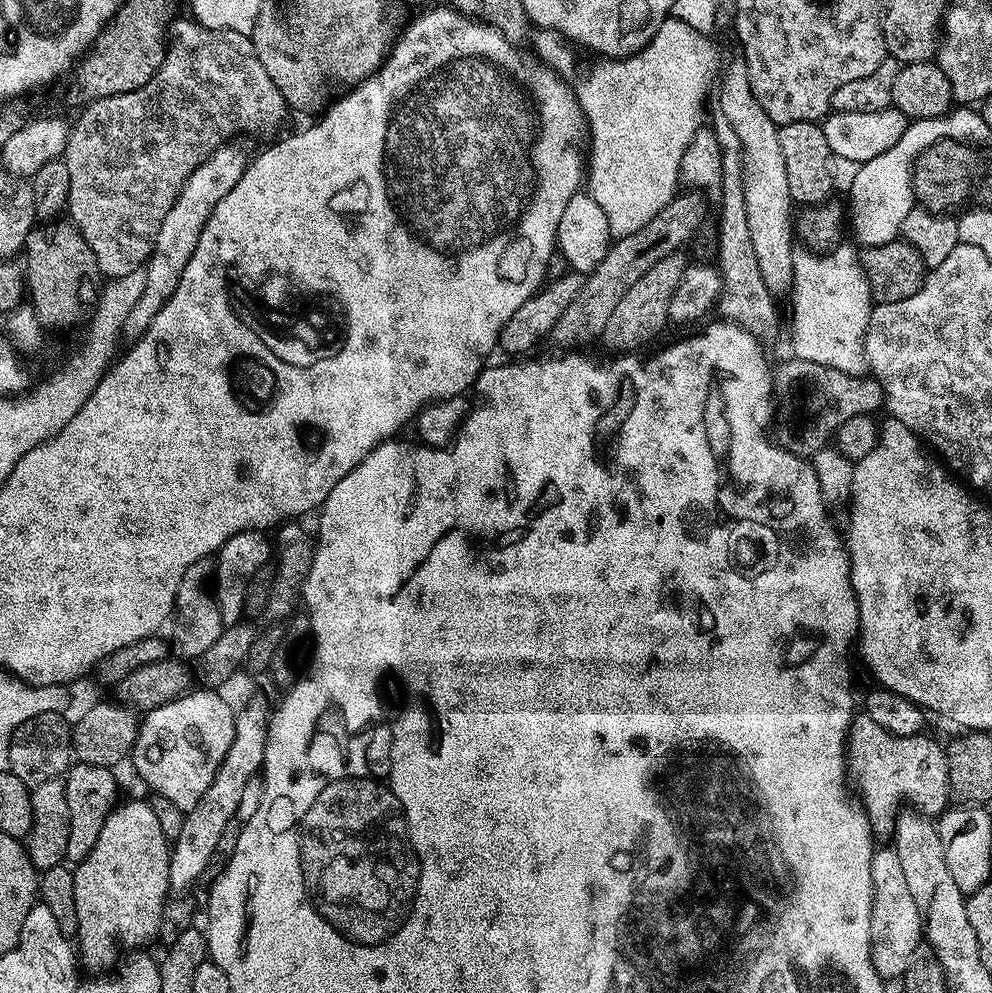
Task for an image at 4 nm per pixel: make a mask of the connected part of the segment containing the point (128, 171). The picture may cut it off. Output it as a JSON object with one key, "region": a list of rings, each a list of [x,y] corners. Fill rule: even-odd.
{"region":[[[191,18],[180,19],[173,19],[168,26],[166,33],[168,41],[164,50],[164,61],[150,80],[144,86],[138,86],[138,90],[98,98],[93,104],[85,104],[77,115],[81,116],[77,118],[76,124],[74,120],[68,134],[68,145],[62,157],[70,170],[70,194],[68,195],[66,212],[67,215],[72,215],[69,216],[71,223],[76,225],[82,238],[86,238],[90,250],[94,250],[94,258],[98,262],[101,273],[108,278],[130,274],[130,270],[141,267],[147,261],[148,254],[152,251],[152,241],[156,239],[158,234],[158,226],[162,226],[162,218],[166,218],[170,206],[174,206],[186,178],[190,178],[193,170],[215,148],[221,148],[224,144],[229,143],[233,138],[236,138],[239,132],[256,132],[259,128],[266,127],[267,124],[278,123],[286,111],[284,95],[278,90],[278,86],[274,86],[274,82],[270,82],[270,74],[266,74],[262,62],[258,62],[258,54],[252,45],[251,36],[243,36],[234,30],[210,30],[197,24]]]}

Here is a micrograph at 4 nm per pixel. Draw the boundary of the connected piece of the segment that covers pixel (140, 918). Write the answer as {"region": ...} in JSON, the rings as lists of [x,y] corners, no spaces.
{"region":[[[117,803],[106,818],[90,854],[85,860],[75,865],[74,907],[78,910],[78,956],[88,968],[99,964],[111,965],[117,959],[116,947],[121,944],[124,950],[140,950],[148,939],[155,937],[159,930],[160,919],[166,901],[170,896],[168,887],[168,853],[170,842],[162,834],[162,825],[154,815],[151,803],[124,804]]]}

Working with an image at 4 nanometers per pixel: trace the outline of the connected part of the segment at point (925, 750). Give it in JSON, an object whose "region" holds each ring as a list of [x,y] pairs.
{"region":[[[860,714],[853,719],[852,728],[848,731],[848,743],[846,745],[846,755],[848,758],[848,776],[854,785],[855,795],[858,797],[859,803],[862,805],[864,812],[868,816],[873,833],[877,837],[891,837],[896,826],[896,814],[901,811],[903,800],[909,800],[913,809],[919,810],[929,818],[939,817],[940,813],[945,811],[950,804],[950,774],[948,773],[948,754],[943,743],[939,744],[936,740],[931,740],[928,734],[919,736],[899,736],[898,734],[890,734],[886,730],[882,730],[882,726],[878,726],[878,722],[874,722],[874,718],[870,718],[867,714]]]}

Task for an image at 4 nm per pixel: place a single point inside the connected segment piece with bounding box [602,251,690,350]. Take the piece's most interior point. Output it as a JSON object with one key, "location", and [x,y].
{"location":[641,314]}

